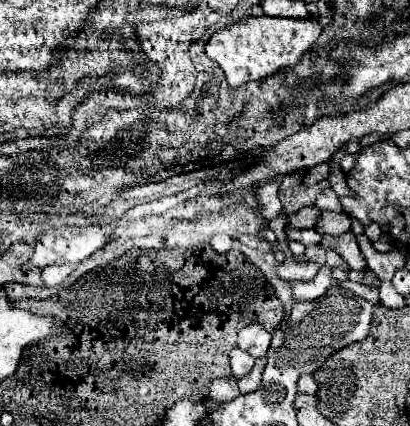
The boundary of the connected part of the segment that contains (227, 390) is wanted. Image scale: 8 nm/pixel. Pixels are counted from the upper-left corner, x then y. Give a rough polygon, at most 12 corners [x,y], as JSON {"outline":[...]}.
{"outline":[[236,377],[212,381],[208,399],[232,401],[240,395]]}

